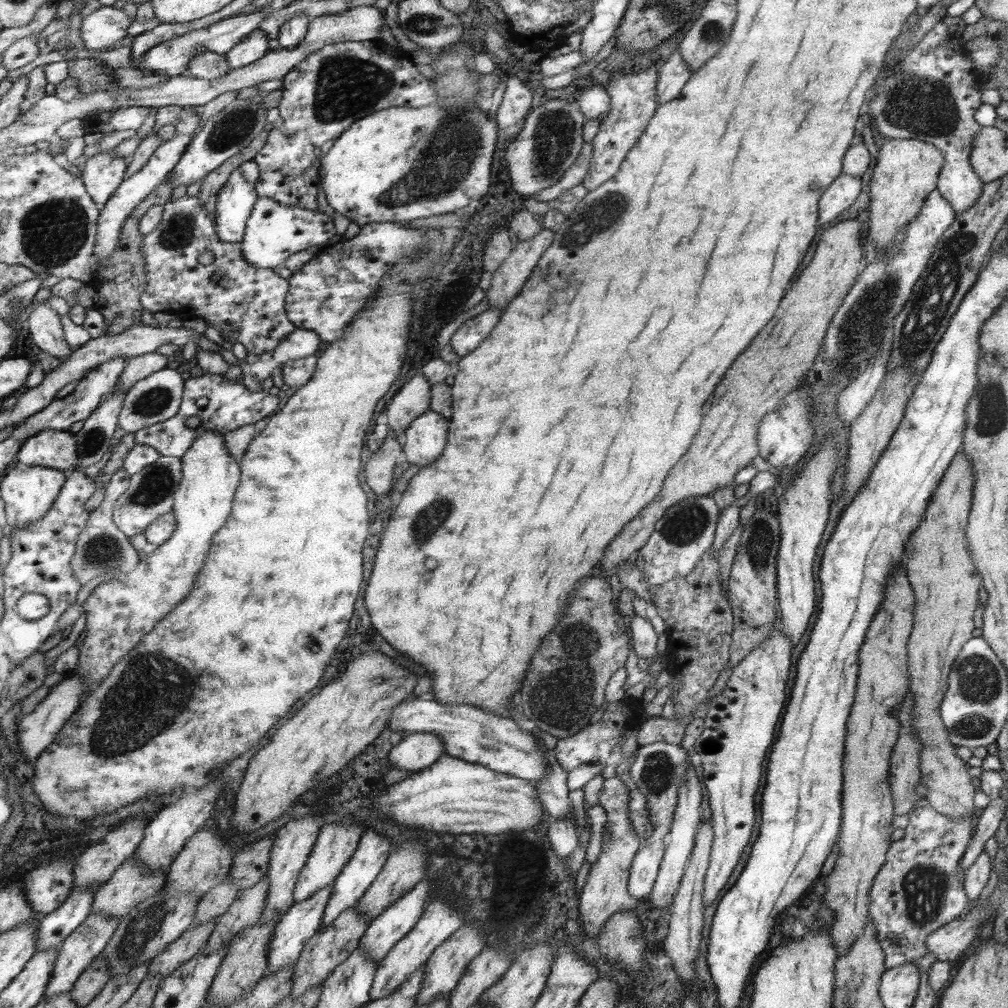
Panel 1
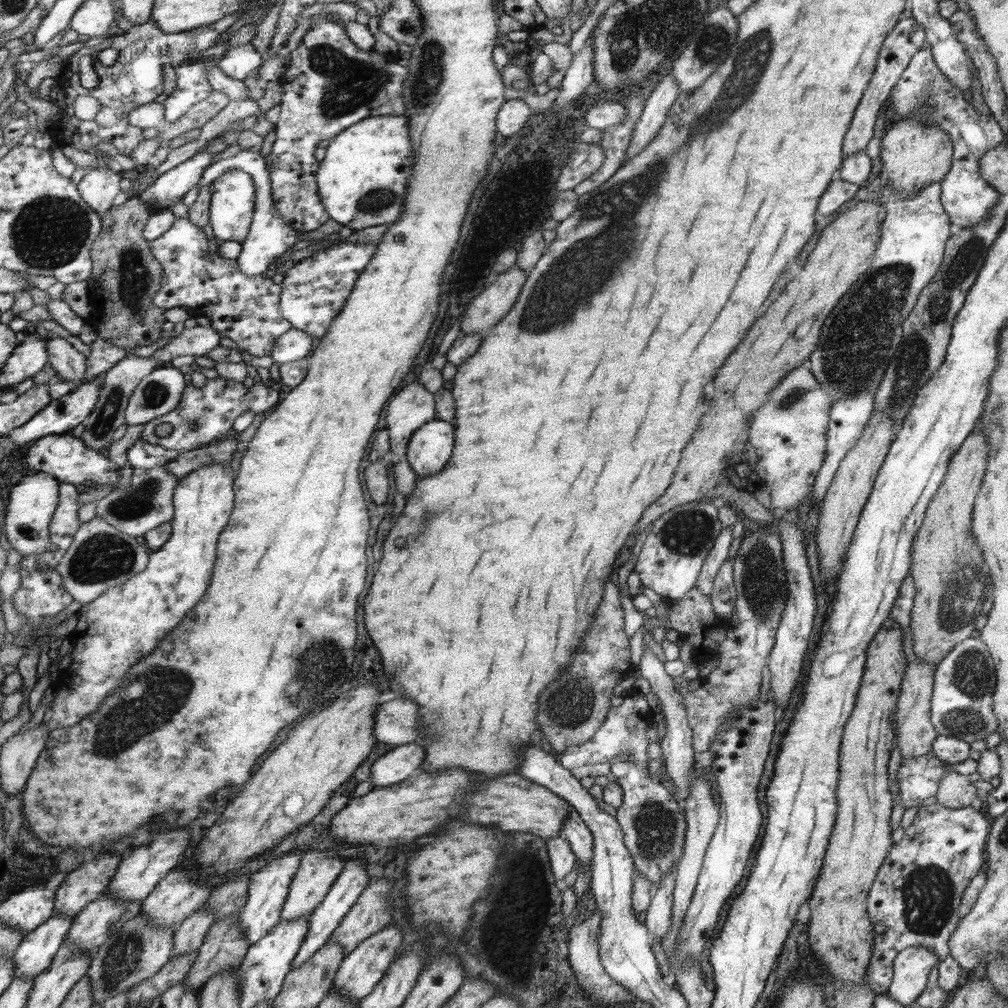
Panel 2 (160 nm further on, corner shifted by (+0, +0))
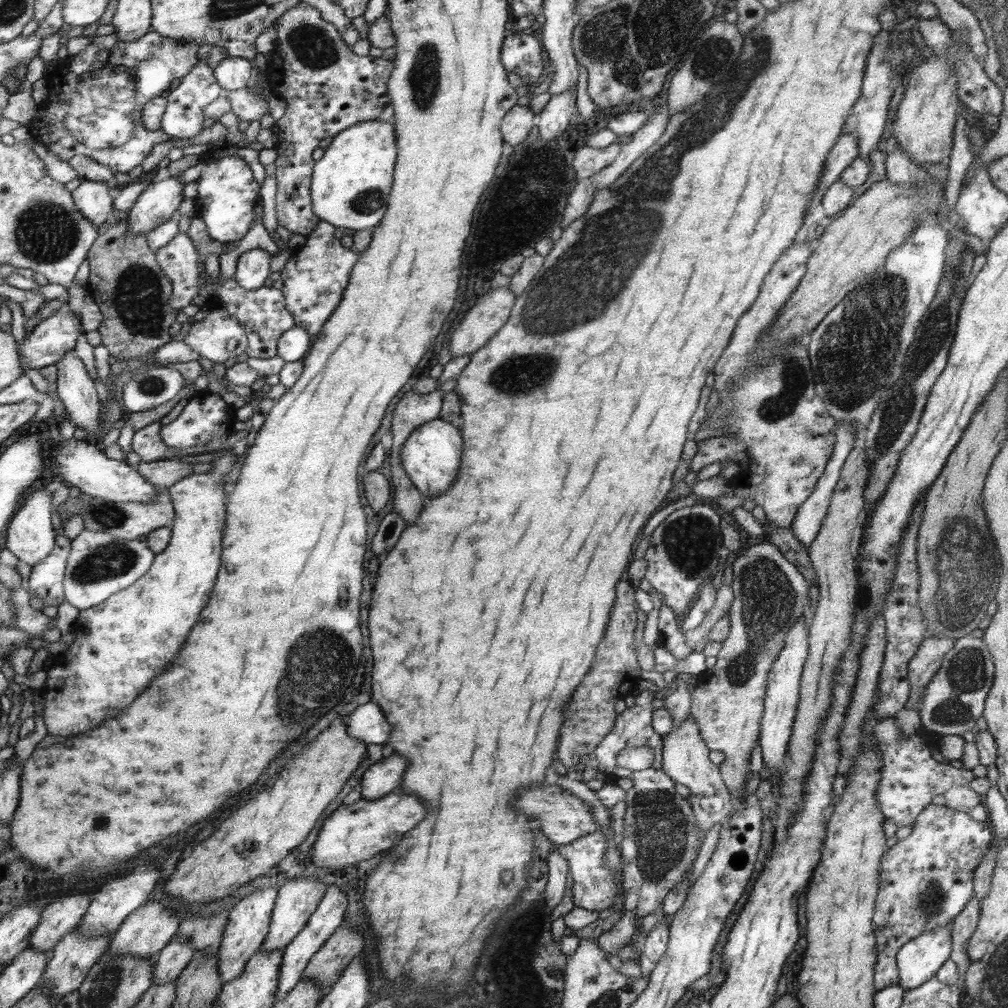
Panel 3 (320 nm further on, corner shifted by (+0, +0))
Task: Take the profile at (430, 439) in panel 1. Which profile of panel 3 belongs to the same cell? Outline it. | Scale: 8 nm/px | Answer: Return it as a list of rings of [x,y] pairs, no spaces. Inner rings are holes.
[[[438,418],[415,428],[402,445],[400,454],[402,469],[406,471],[406,475],[410,477],[420,494],[426,498],[425,501],[432,496],[438,496],[440,492],[446,492],[456,482],[464,447],[462,440],[457,425]]]

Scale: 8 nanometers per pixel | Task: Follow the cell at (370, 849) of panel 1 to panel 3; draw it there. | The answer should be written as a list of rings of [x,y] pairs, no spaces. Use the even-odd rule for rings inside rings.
[[[330,885],[324,898],[321,900],[321,904],[319,904],[319,907],[309,919],[307,926],[300,932],[297,939],[284,949],[284,959],[281,965],[280,983],[277,986],[276,1000],[284,1000],[290,990],[301,981],[302,973],[308,966],[312,956],[318,953],[318,950],[322,948],[326,941],[330,939],[330,936],[345,921],[345,914],[348,908],[346,904],[348,904],[346,893],[339,886]]]

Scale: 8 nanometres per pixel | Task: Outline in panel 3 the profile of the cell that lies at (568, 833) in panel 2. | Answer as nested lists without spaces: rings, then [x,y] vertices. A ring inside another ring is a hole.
[[[596,831],[563,847],[566,850],[566,859],[574,882],[572,887],[574,906],[596,912],[611,908],[621,888],[620,881],[614,878],[612,870],[604,866],[604,855],[607,852],[604,833]]]

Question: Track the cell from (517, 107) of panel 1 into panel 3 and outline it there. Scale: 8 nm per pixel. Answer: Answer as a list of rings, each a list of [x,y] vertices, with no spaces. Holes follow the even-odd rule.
[[[528,105],[511,108],[500,124],[506,144],[518,146],[520,142],[524,142],[534,126],[534,116],[534,112]]]

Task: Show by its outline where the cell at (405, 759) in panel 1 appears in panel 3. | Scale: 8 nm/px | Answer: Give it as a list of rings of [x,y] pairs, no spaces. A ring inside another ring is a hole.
[[[398,754],[382,757],[376,764],[368,767],[361,776],[362,798],[374,801],[386,797],[394,788],[400,786],[400,778],[406,770],[406,760]]]

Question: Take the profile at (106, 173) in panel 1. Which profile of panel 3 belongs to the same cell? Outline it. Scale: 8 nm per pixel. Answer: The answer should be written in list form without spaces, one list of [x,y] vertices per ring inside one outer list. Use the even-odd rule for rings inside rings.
[[[83,179],[81,184],[72,192],[78,212],[85,216],[94,226],[100,228],[102,223],[113,214],[112,191],[105,182]]]

